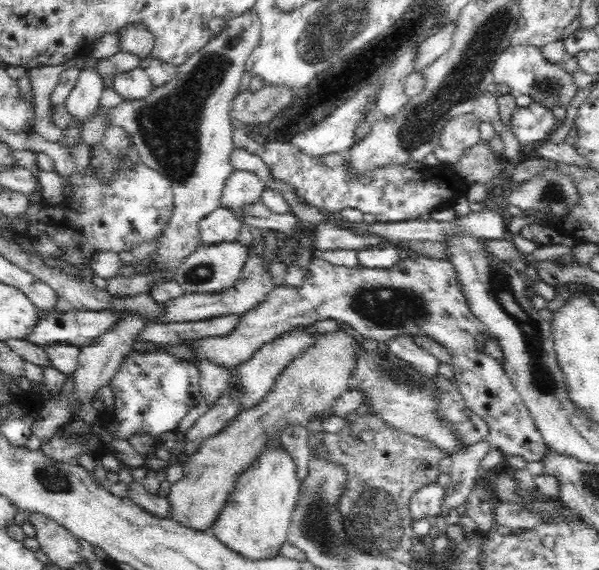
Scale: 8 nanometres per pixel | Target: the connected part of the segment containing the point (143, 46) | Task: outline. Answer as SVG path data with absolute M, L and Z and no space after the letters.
M132 23L120 27L114 36L118 38L120 52L128 52L138 59L150 56L155 46L154 34L143 23Z

